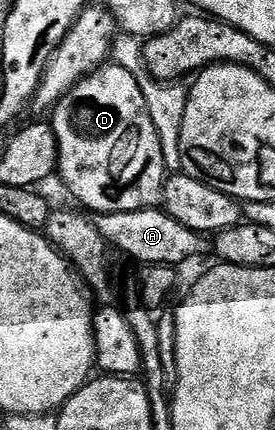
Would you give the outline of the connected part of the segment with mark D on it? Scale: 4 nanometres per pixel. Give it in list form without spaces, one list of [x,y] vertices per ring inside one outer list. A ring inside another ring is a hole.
[[[113,61],[107,62],[82,76],[74,87],[65,91],[62,98],[54,104],[52,114],[54,137],[58,142],[57,174],[62,174],[63,185],[83,203],[81,206],[87,212],[124,213],[161,204],[162,187],[168,178],[168,168],[156,125],[152,125],[152,117],[146,112],[142,84],[135,72],[119,67]]]

